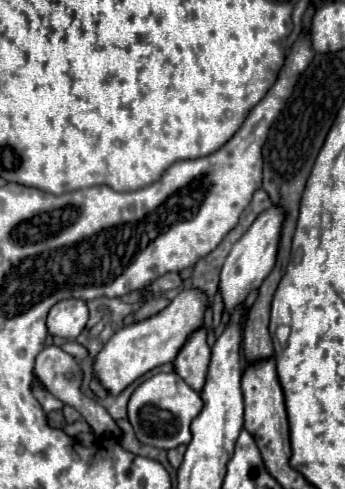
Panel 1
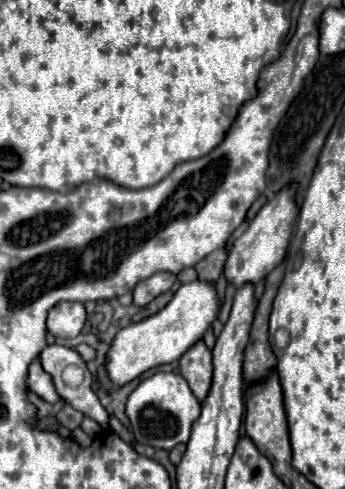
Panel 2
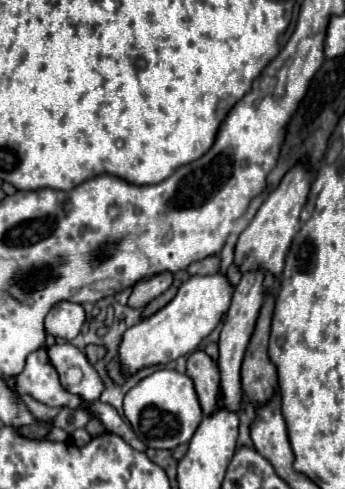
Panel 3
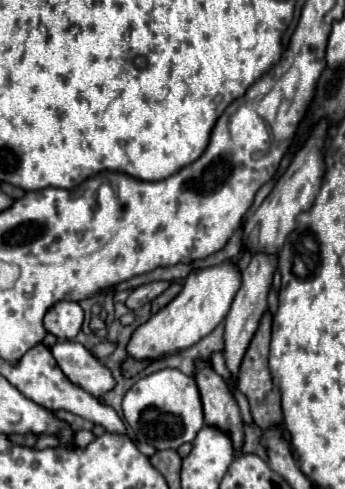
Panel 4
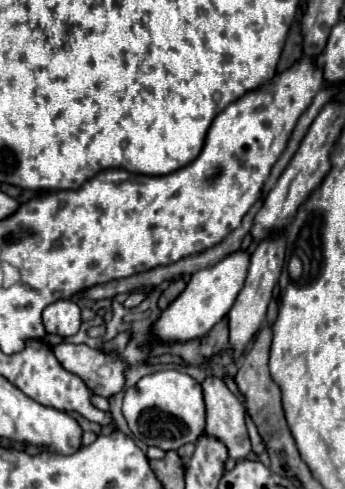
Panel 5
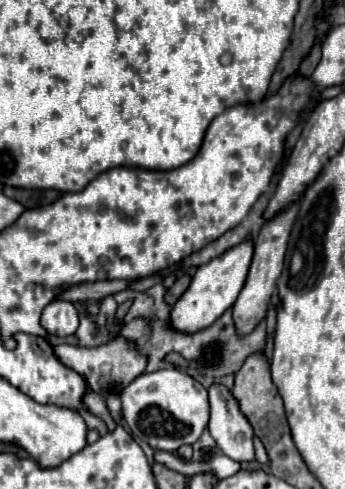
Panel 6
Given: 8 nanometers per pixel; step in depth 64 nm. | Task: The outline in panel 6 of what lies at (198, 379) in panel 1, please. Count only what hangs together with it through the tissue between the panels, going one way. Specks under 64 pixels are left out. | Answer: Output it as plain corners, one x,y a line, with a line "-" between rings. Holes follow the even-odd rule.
214,384
210,390
210,424
208,430
222,454
236,462
254,460
254,432
246,416
240,412
230,390

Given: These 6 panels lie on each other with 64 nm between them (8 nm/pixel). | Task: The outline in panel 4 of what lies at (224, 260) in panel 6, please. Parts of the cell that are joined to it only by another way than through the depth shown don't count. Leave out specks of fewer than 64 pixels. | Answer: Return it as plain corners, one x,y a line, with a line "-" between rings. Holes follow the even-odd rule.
224,262
220,266
192,272
186,278
182,292
134,332
128,344
128,354
136,360
144,360
144,358
156,360
194,346
224,320
224,316
230,310
232,298
240,288
240,280
242,276
238,272
238,266
232,262

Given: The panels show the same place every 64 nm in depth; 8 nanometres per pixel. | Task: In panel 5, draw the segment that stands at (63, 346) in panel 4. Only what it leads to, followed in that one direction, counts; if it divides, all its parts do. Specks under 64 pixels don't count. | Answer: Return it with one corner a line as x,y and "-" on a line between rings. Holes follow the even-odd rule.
62,342
54,348
58,362
72,374
80,376
86,386
100,396
118,394
126,382
126,360
86,344

